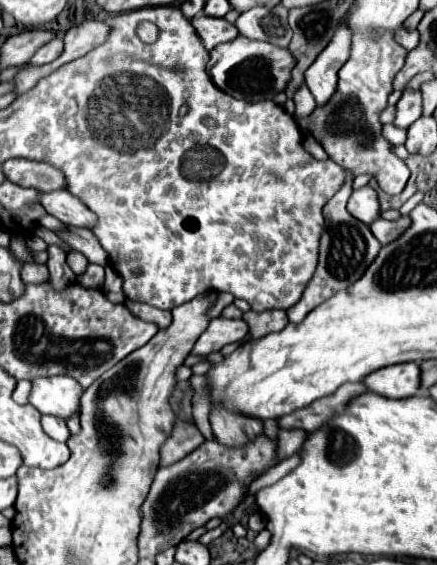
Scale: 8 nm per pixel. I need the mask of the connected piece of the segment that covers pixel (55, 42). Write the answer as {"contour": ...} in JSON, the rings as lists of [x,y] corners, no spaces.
{"contour":[[[59,37],[51,39],[49,43],[45,43],[43,47],[39,47],[35,51],[35,55],[31,57],[31,65],[45,65],[45,63],[51,63],[55,57],[59,57],[63,51],[63,41]]]}

